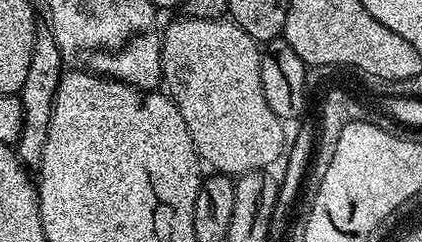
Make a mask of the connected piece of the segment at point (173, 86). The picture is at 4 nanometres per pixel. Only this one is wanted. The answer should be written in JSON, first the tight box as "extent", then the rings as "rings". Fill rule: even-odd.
{"extent":[160,16,286,176],"rings":[[[184,16],[181,19],[181,22],[172,22],[169,26],[167,23],[163,31],[160,68],[163,85],[168,85],[167,93],[176,103],[178,112],[182,112],[186,128],[190,128],[197,154],[207,165],[208,162],[212,165],[213,171],[229,176],[248,174],[252,170],[267,171],[272,168],[268,166],[281,161],[286,150],[286,138],[284,142],[285,123],[274,112],[274,108],[266,104],[266,96],[262,92],[261,47],[250,35],[242,32],[242,28],[235,22],[223,17]]]}

